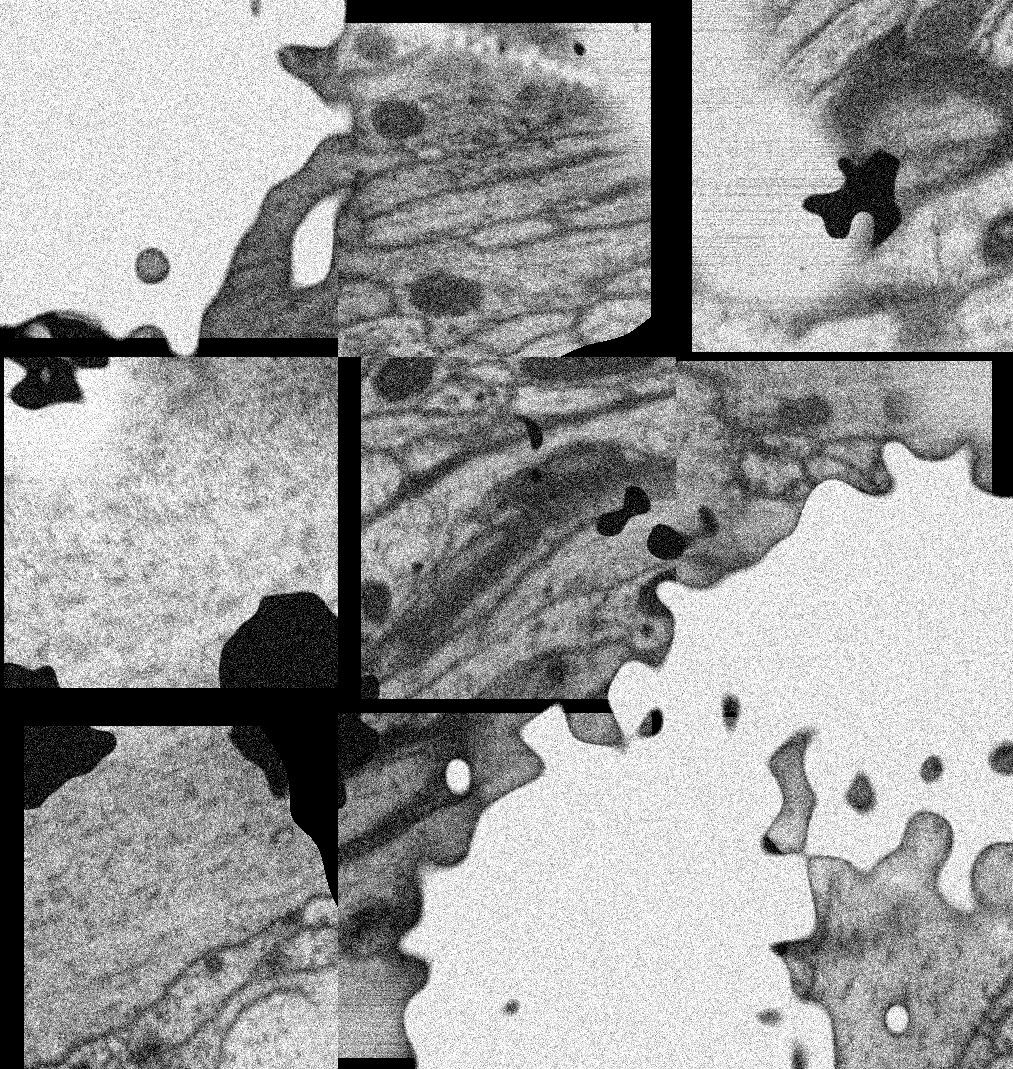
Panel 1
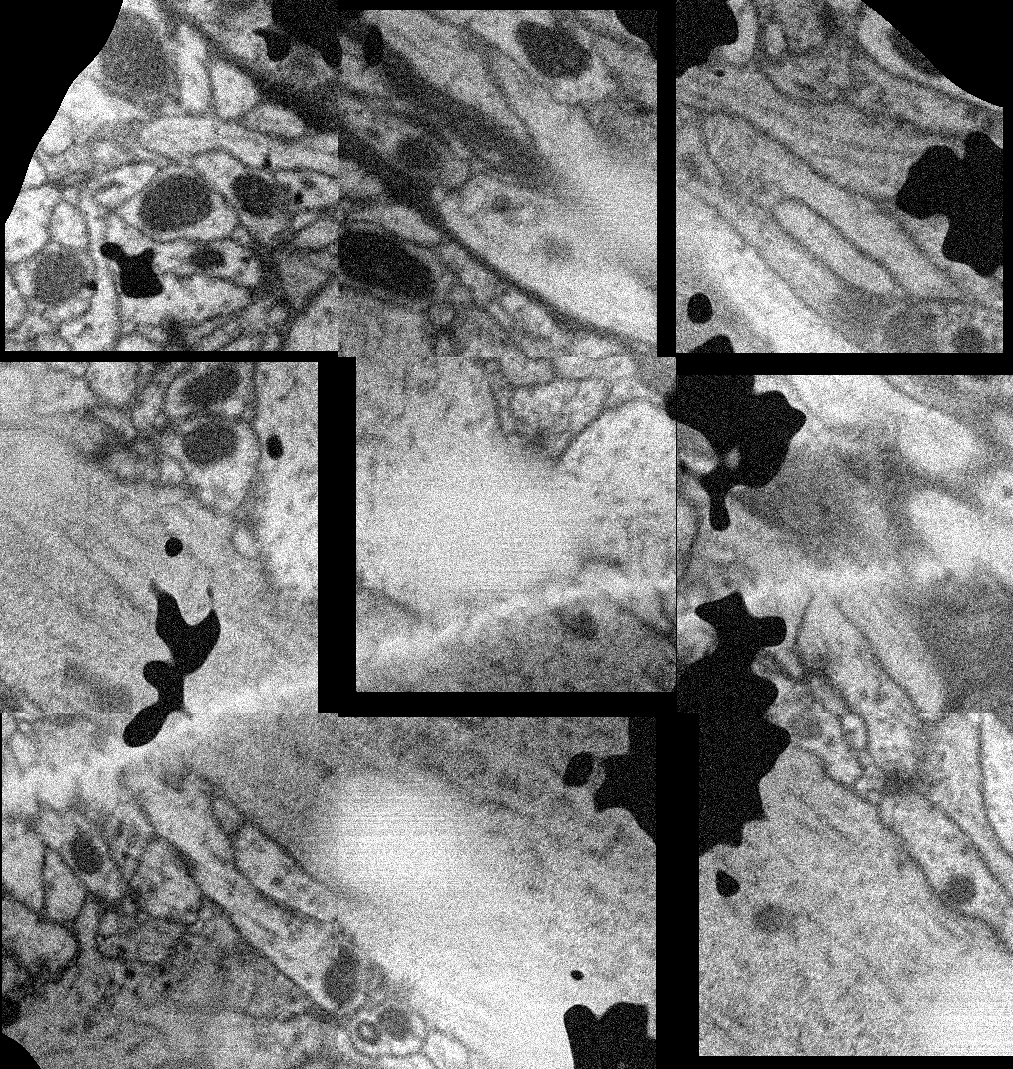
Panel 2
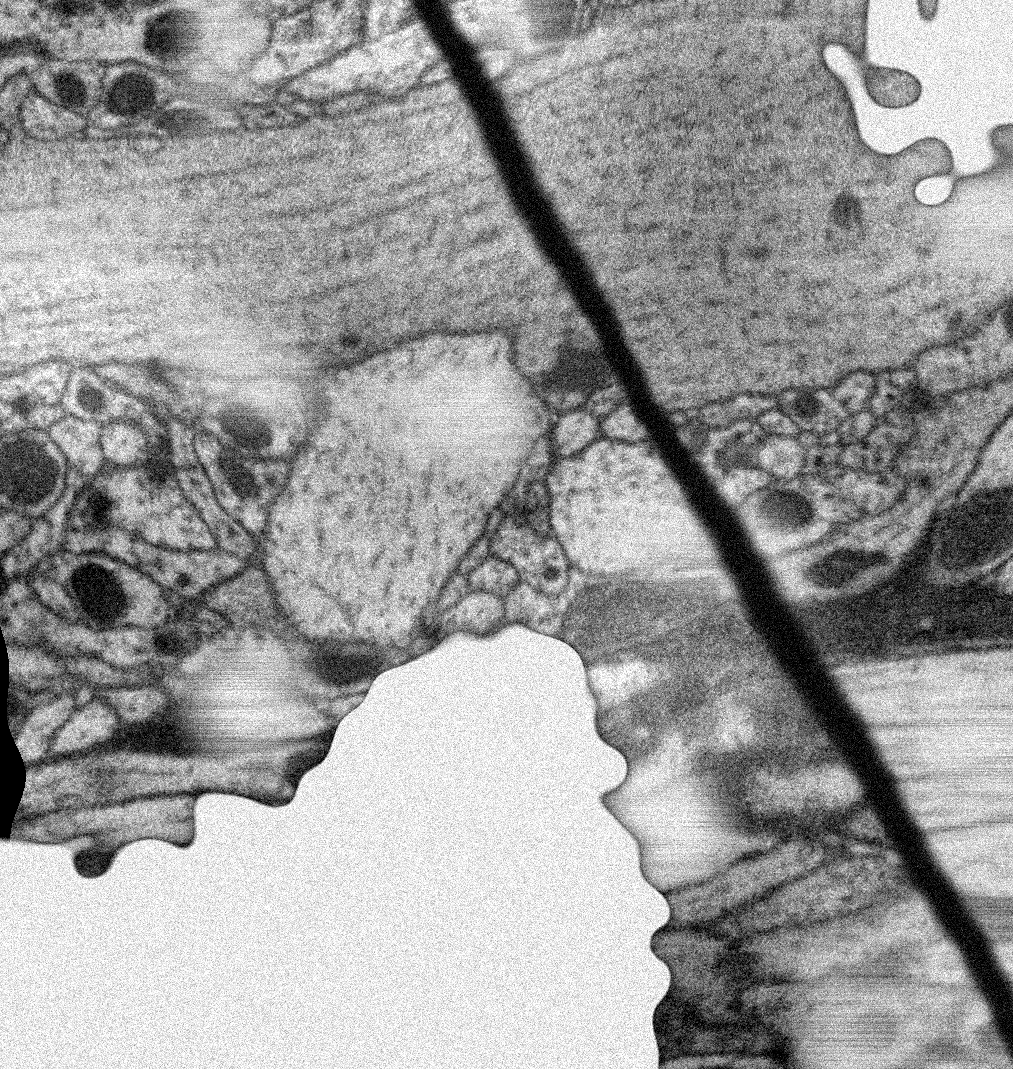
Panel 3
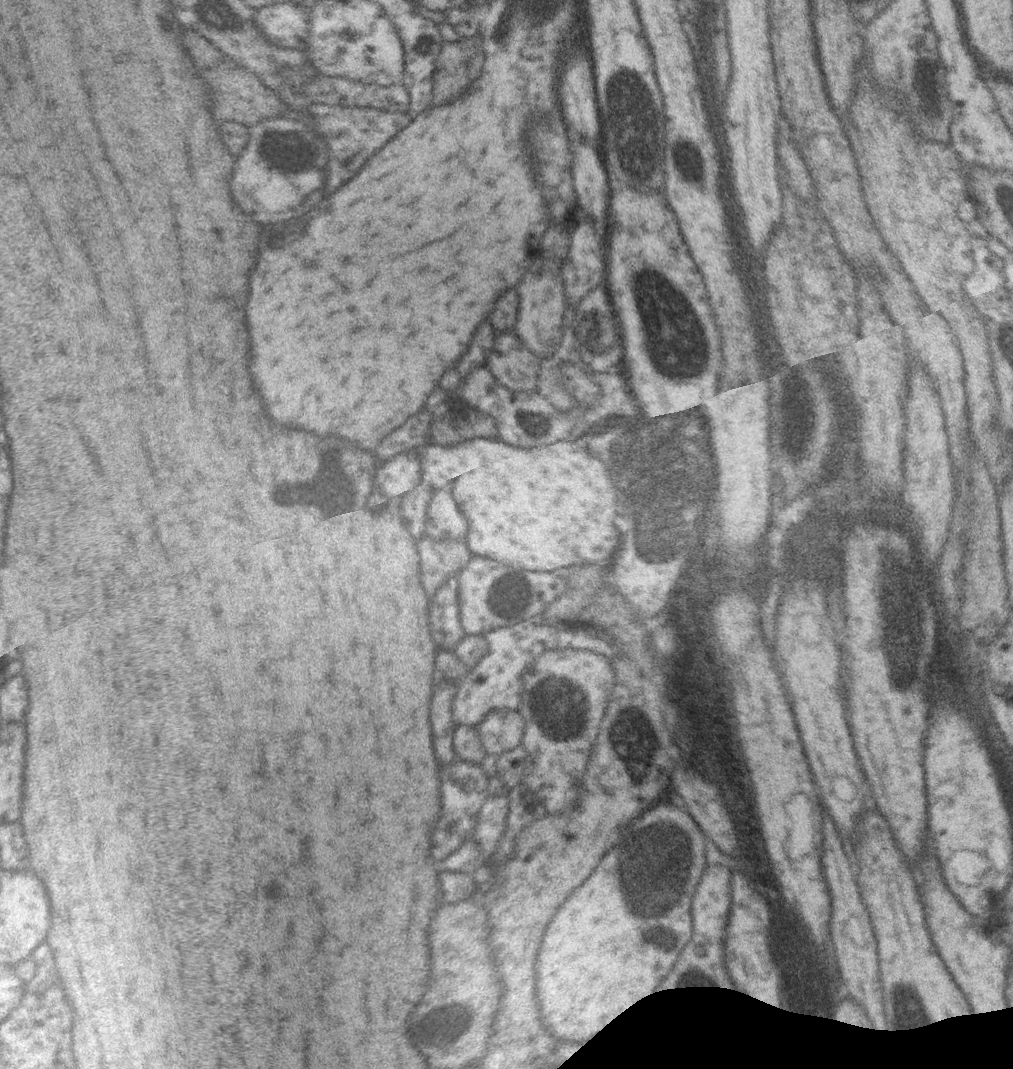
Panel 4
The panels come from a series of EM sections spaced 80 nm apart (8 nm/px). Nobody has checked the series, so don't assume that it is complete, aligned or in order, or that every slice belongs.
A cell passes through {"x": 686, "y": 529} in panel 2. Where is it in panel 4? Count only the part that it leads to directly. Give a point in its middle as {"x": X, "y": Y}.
{"x": 534, "y": 502}

